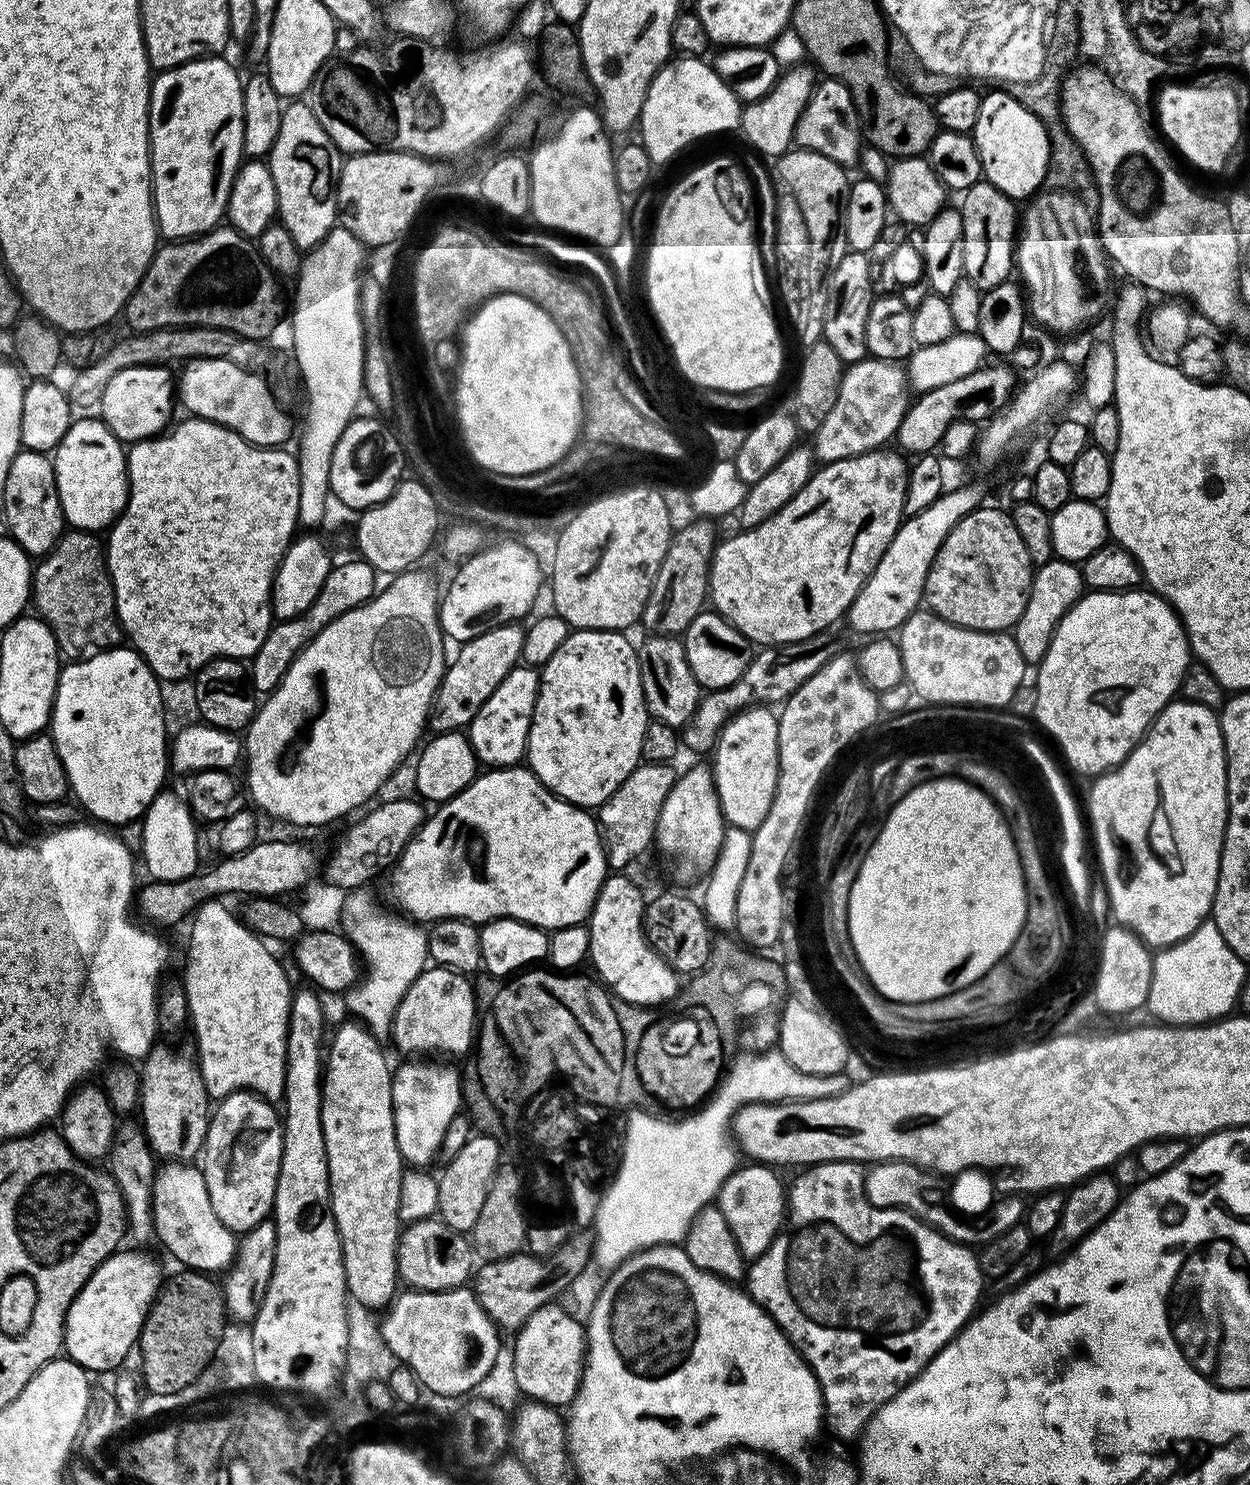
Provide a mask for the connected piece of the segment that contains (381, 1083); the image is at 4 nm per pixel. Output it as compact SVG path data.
M349 1020L340 1025L329 1041L321 1083L321 1108L326 1146L331 1212L343 1252L344 1281L349 1297L368 1310L383 1309L395 1299L399 1281L396 1243L400 1233L401 1178L404 1161L398 1150L393 1122L392 1068L380 1048L381 1041L365 1026Z

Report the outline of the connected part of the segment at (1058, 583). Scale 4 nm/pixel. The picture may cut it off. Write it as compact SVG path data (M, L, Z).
M1053 558L1033 571L1032 589L1028 591L1026 610L1022 610L1022 618L1018 618L1015 628L1010 632L1025 665L1039 665L1040 659L1050 646L1058 622L1062 622L1065 614L1080 601L1080 597L1085 595L1085 592L1084 574L1079 563Z

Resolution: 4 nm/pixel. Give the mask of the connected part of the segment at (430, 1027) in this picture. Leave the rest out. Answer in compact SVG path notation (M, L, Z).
M428 966L425 967L424 971L420 973L419 978L413 982L410 986L410 990L406 990L406 994L402 998L402 1002L398 1006L398 1010L394 1014L392 1019L392 1030L390 1033L391 1039L396 1039L396 1044L404 1052L412 1052L408 1054L436 1054L432 1052L449 1052L452 1056L460 1056L464 1051L471 1049L474 1044L474 1037L478 1032L478 1012L476 1016L476 996L472 993L472 984L465 973L456 971L453 968L441 967L441 966Z

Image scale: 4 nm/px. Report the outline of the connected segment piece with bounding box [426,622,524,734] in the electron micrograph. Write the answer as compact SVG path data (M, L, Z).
M519 623L499 624L478 638L470 638L459 645L456 657L445 667L444 677L432 699L428 711L427 731L432 734L458 732L467 729L468 723L482 710L482 702L498 690L498 682L521 663L524 653L524 628Z

